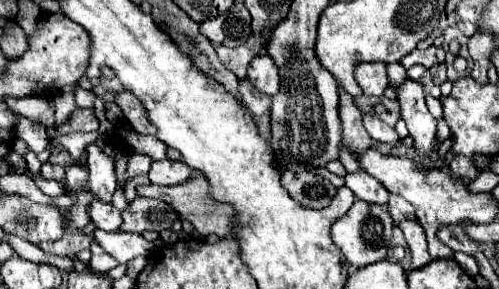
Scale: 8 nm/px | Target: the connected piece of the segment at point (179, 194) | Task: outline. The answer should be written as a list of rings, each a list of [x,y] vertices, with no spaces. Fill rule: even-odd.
[[[193,170],[193,174],[189,176],[189,180],[185,180],[183,184],[177,184],[177,186],[163,186],[159,188],[157,192],[157,198],[169,206],[173,206],[173,210],[177,210],[177,216],[181,220],[189,220],[195,230],[203,236],[209,236],[209,234],[217,234],[219,238],[233,238],[233,232],[231,232],[231,218],[233,218],[233,208],[227,206],[227,204],[221,204],[221,202],[215,202],[209,198],[209,182],[205,178],[201,178],[201,174],[197,170]]]

